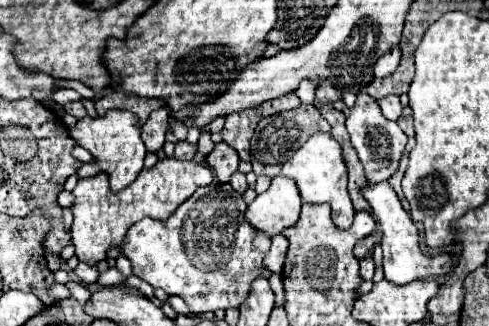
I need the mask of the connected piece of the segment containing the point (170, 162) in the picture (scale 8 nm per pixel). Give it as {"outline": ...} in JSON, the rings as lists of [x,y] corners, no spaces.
{"outline":[[[173,156],[159,160],[153,168],[143,168],[135,182],[117,194],[109,188],[109,176],[99,172],[89,178],[81,178],[73,190],[75,202],[71,206],[73,226],[71,226],[71,242],[75,246],[75,256],[81,262],[97,264],[105,258],[111,246],[119,246],[125,238],[125,232],[131,224],[141,220],[143,216],[151,216],[157,220],[165,220],[177,206],[187,200],[199,186],[211,184],[213,172],[195,160],[177,160]]]}

